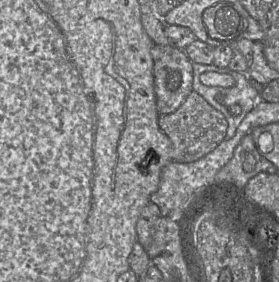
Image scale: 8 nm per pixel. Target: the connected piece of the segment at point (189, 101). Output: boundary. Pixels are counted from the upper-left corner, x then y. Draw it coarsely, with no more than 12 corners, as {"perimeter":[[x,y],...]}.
{"perimeter":[[192,91],[159,115],[172,161],[191,163],[226,136],[227,120]]}

